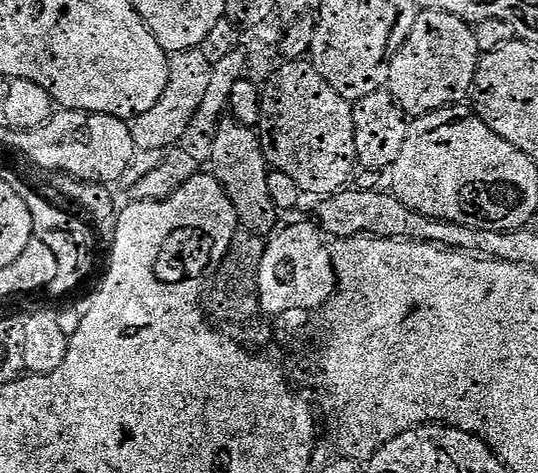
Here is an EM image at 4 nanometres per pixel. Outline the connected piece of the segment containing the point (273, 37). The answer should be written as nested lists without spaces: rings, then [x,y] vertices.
[[[266,22],[261,25],[248,27],[242,33],[244,36],[241,44],[212,63],[208,89],[206,89],[204,97],[201,99],[201,105],[199,105],[193,119],[186,126],[185,132],[179,141],[180,150],[188,153],[192,162],[202,164],[202,162],[210,161],[216,130],[226,113],[224,110],[235,90],[237,82],[253,80],[262,83],[274,73],[277,66],[274,53],[278,53],[282,41],[282,33],[280,26],[278,27],[273,23]]]

